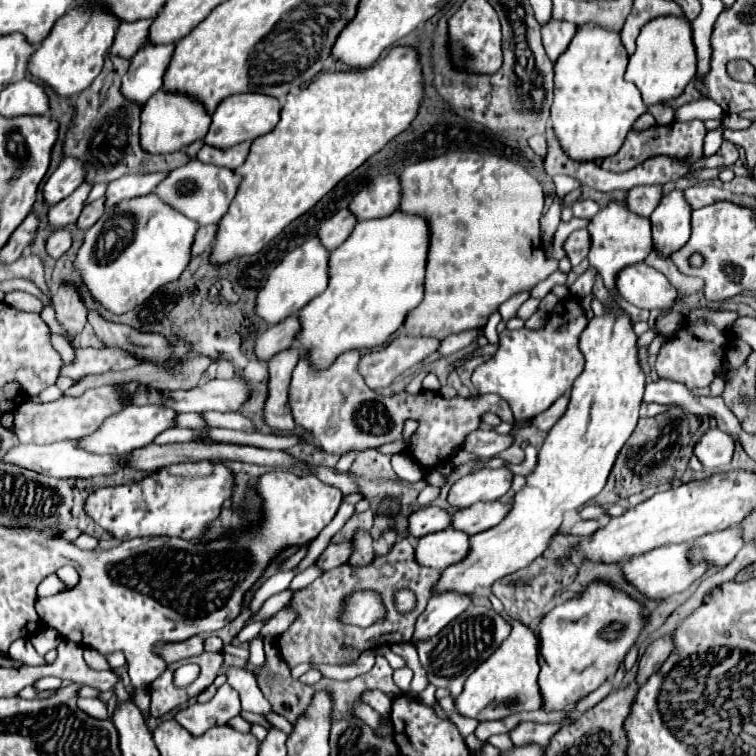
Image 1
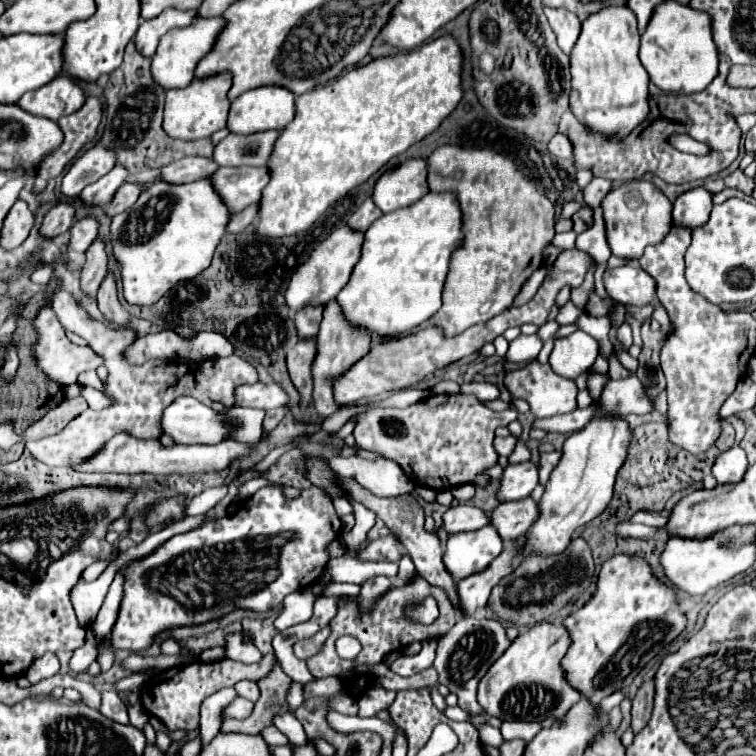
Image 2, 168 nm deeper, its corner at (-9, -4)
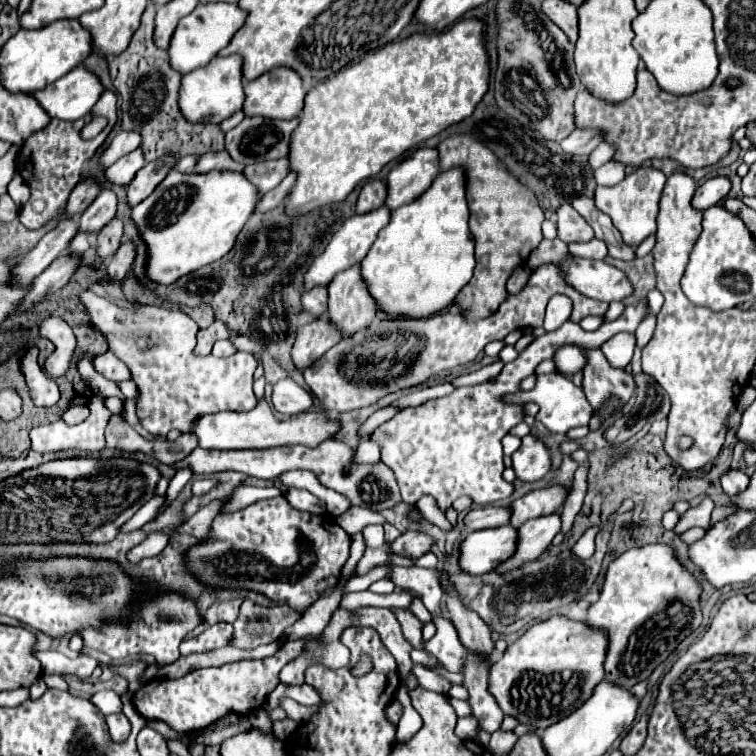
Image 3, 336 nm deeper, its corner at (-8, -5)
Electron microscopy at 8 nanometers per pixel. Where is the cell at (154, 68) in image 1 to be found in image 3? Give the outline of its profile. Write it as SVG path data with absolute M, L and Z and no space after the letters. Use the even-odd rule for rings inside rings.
M217 1L213 5L199 3L193 13L189 13L179 21L179 27L173 33L169 45L171 67L179 73L189 73L197 67L205 67L223 47L227 47L227 43L237 33L237 29L245 23L245 19L247 19L247 11L243 11L237 3L225 3L225 1Z

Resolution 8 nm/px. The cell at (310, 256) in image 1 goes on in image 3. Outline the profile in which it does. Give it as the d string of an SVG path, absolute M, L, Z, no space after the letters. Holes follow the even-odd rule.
M385 207L373 209L373 213L349 217L349 221L345 221L343 227L333 235L333 239L331 239L331 243L327 245L327 249L323 251L323 255L319 255L319 257L311 263L311 267L309 267L307 275L305 275L305 291L309 291L309 289L315 287L315 285L329 285L331 279L333 279L339 271L347 269L349 265L359 263L359 261L367 255L367 251L371 249L373 241L377 239L377 233L389 223L389 217L391 217L391 211L385 209Z

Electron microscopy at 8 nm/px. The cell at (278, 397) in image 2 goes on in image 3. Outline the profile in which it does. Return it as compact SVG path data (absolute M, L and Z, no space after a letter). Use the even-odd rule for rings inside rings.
M291 377L275 383L273 389L273 405L279 413L299 415L313 407L313 397L309 391L299 387Z

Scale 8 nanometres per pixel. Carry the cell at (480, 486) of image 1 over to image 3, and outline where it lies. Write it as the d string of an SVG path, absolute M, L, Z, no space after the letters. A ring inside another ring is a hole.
M535 435L521 439L521 447L513 453L513 469L521 481L539 481L551 469L551 451Z

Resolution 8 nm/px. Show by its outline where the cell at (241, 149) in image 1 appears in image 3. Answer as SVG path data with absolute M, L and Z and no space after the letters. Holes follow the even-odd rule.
M245 117L235 129L227 131L225 149L229 155L245 165L281 159L289 155L289 141L299 117L289 121L273 121L267 117Z

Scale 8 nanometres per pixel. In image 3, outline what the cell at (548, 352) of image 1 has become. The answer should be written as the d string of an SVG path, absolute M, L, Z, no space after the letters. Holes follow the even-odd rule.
M551 373L551 375L539 375L537 377L537 385L533 391L525 393L525 401L529 403L537 403L541 409L537 413L537 421L541 421L551 433L561 433L565 435L569 429L573 427L581 427L587 425L591 419L591 405L585 399L585 393L581 391L581 387L573 385L567 377L563 377L561 373Z

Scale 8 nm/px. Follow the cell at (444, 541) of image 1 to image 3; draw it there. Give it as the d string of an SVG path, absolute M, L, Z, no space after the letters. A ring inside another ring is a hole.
M511 525L505 527L493 527L493 529L481 529L471 533L461 543L461 567L471 575L483 575L517 551L517 529Z

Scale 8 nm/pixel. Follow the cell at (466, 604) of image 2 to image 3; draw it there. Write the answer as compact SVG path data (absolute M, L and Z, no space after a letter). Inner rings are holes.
M561 511L545 515L545 517L537 517L537 519L529 519L525 525L519 527L519 547L517 553L505 561L503 565L497 567L499 573L517 569L533 559L537 559L553 541L553 537L559 533L561 529Z

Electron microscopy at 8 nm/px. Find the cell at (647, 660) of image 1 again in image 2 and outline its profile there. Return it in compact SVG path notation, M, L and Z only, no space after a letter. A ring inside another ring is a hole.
M646 680L646 682L642 682L642 686L638 688L638 692L632 700L632 730L634 730L634 734L638 730L642 730L646 726L646 722L650 720L652 700L654 700L654 680Z

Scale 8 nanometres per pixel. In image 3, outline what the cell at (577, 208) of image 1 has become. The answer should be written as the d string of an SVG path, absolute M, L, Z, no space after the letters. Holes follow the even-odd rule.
M571 203L559 205L557 211L557 237L569 243L587 243L595 237L589 223L571 207Z

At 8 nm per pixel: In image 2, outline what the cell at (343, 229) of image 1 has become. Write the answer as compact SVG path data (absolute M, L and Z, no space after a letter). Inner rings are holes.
M368 198L354 214L352 214L352 218L348 220L348 226L352 228L352 230L356 230L356 232L366 232L366 228L376 220L376 218L380 218L382 216L382 212L378 212L378 208L374 206L374 202Z

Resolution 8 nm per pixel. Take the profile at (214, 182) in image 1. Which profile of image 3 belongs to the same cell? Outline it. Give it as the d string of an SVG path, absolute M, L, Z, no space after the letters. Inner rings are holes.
M281 157L281 159L273 159L273 161L261 161L257 165L247 165L243 173L247 175L247 179L251 183L257 185L259 193L267 193L269 189L277 187L289 171L291 171L289 157Z

